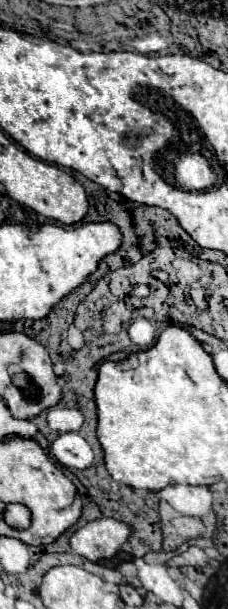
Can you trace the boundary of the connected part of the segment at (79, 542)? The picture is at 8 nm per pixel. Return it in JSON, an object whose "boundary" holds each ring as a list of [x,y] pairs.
{"boundary":[[[99,518],[79,528],[69,538],[69,546],[73,552],[85,556],[91,562],[97,562],[99,558],[115,556],[129,534],[131,530],[123,522],[117,522],[115,518]]]}

